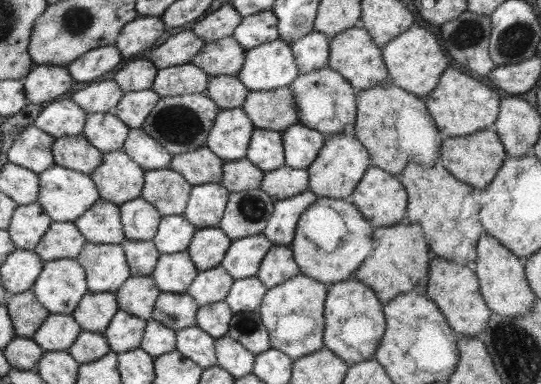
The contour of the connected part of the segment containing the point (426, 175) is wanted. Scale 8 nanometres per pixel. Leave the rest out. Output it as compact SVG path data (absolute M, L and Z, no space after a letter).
M421 161L410 162L399 179L408 190L409 218L406 221L424 226L431 252L441 258L457 260L459 264L473 262L480 236L484 232L483 225L479 222L483 189L461 182L442 164L425 166Z

